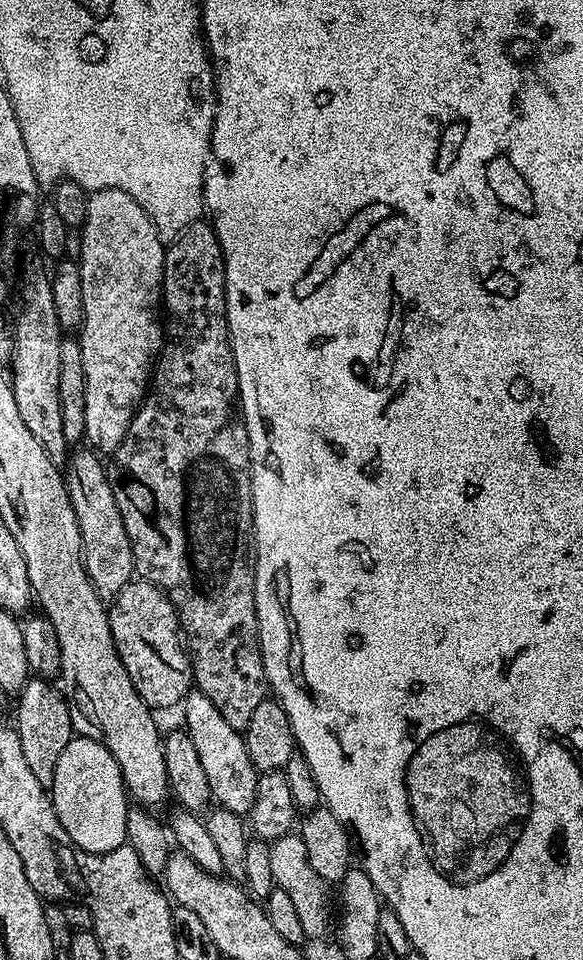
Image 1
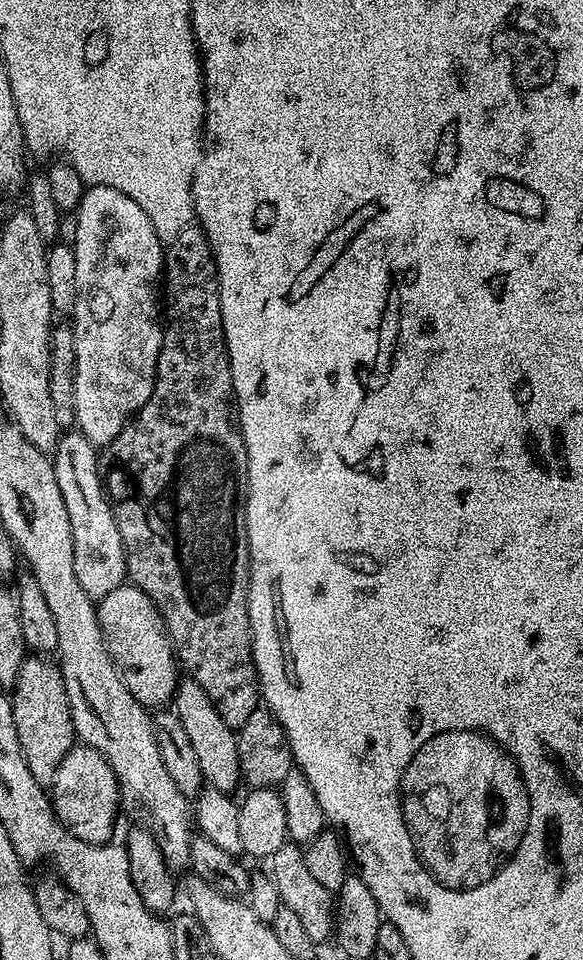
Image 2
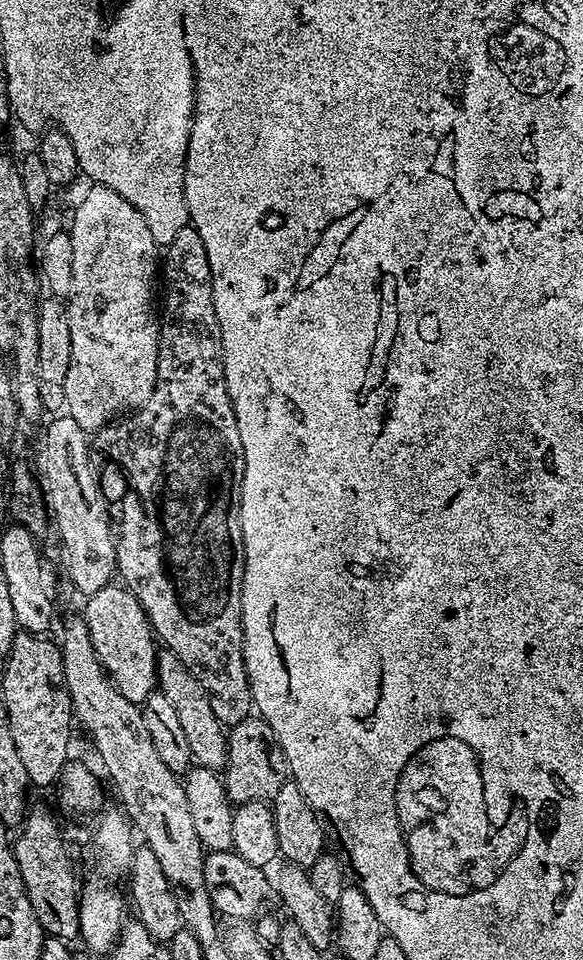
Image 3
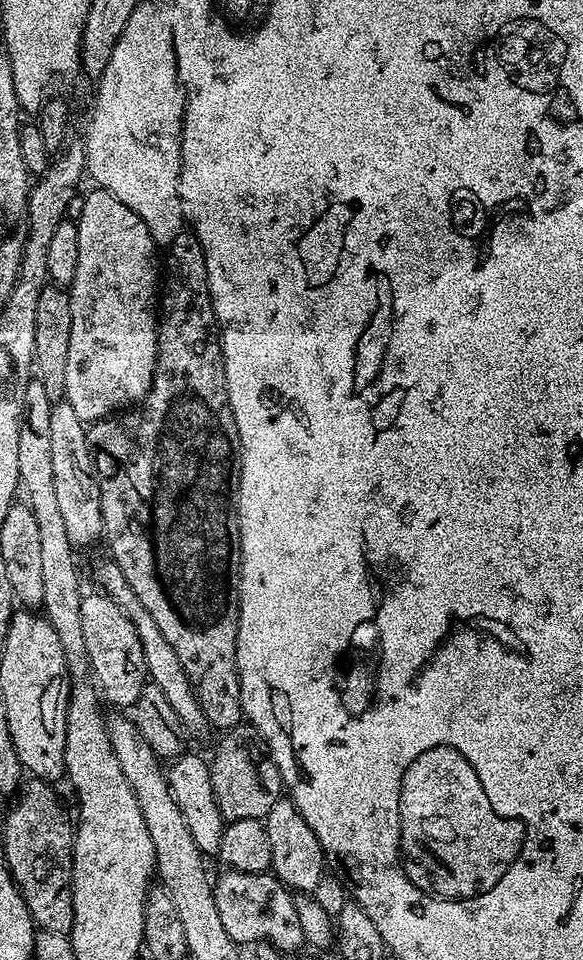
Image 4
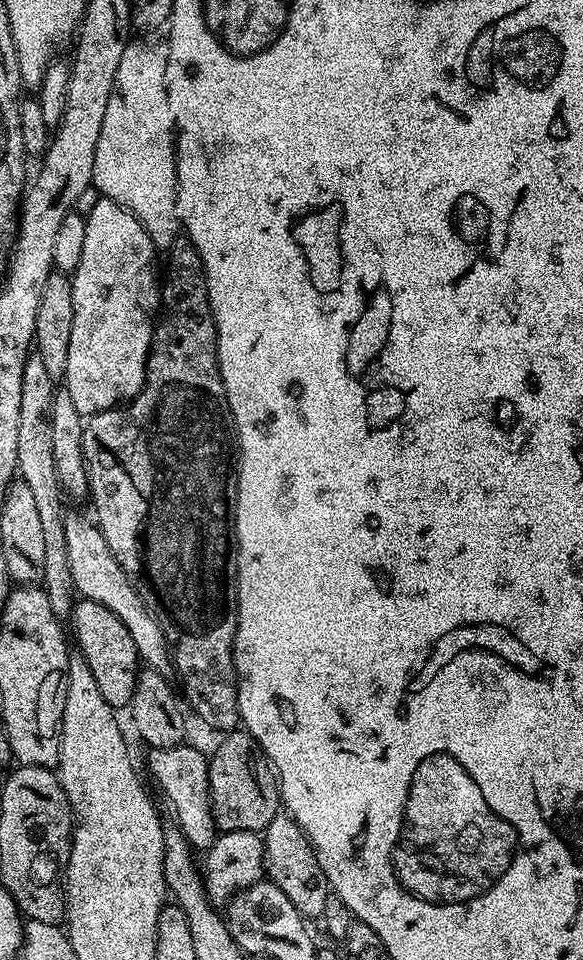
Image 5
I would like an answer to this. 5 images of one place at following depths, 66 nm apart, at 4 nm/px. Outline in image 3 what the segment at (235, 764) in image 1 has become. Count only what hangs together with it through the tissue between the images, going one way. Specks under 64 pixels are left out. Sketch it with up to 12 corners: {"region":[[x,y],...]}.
{"region":[[167,650],[158,691],[174,706],[193,761],[220,772],[228,732],[202,682]]}

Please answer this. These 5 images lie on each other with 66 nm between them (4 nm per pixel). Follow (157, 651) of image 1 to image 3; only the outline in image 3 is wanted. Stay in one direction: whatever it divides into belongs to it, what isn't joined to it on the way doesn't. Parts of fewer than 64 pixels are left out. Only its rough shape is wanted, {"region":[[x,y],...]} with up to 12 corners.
{"region":[[113,582],[82,612],[112,684],[131,704],[157,691],[158,637]]}

